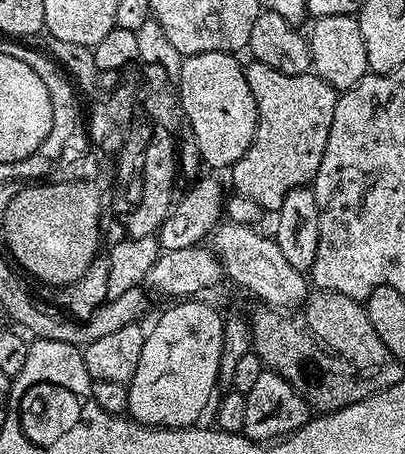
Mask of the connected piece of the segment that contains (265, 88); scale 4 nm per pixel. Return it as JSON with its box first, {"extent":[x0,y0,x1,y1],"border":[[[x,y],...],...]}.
{"extent":[231,60,339,211],"border":[[[250,60],[248,64],[244,66],[245,78],[247,87],[251,87],[251,95],[255,95],[257,100],[257,126],[251,147],[231,167],[233,185],[240,196],[255,199],[262,211],[276,211],[283,207],[283,199],[287,199],[291,191],[308,186],[319,171],[331,131],[331,119],[335,119],[335,103],[339,93],[312,71],[283,75],[283,71],[267,67],[267,63]]]}

